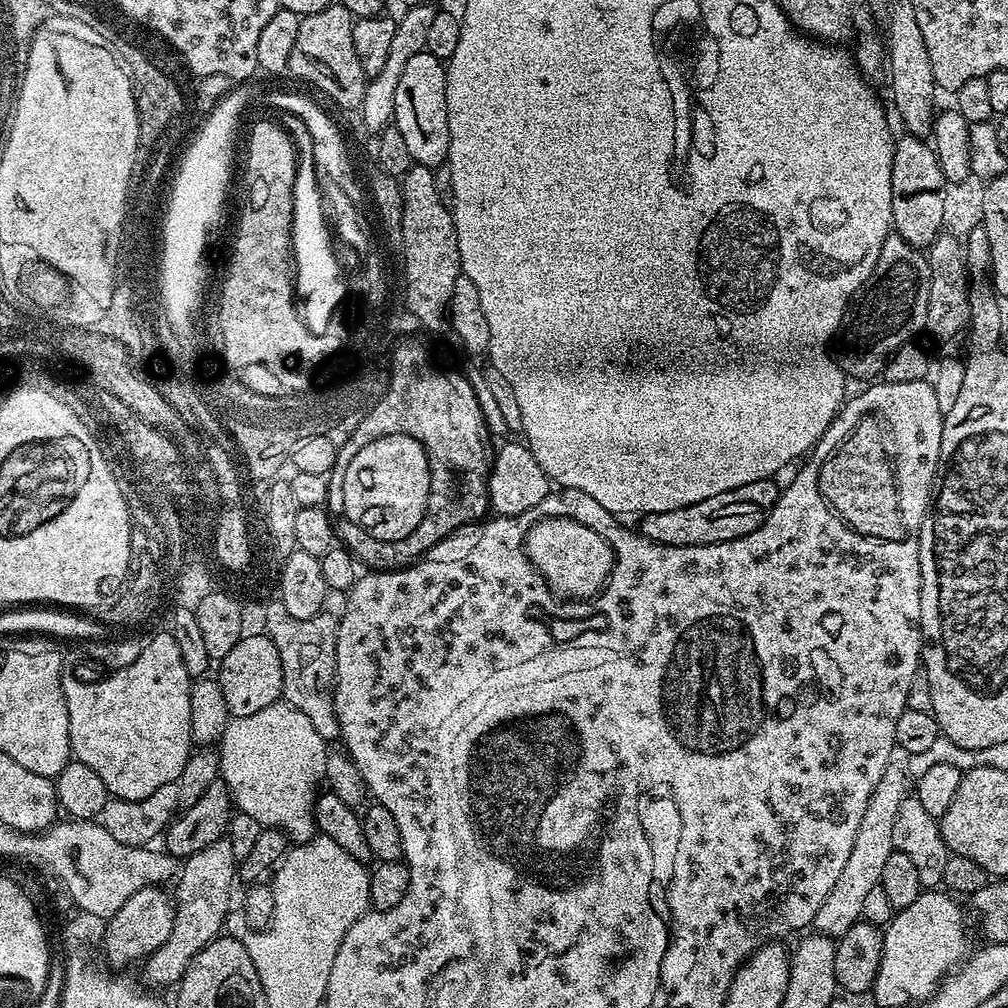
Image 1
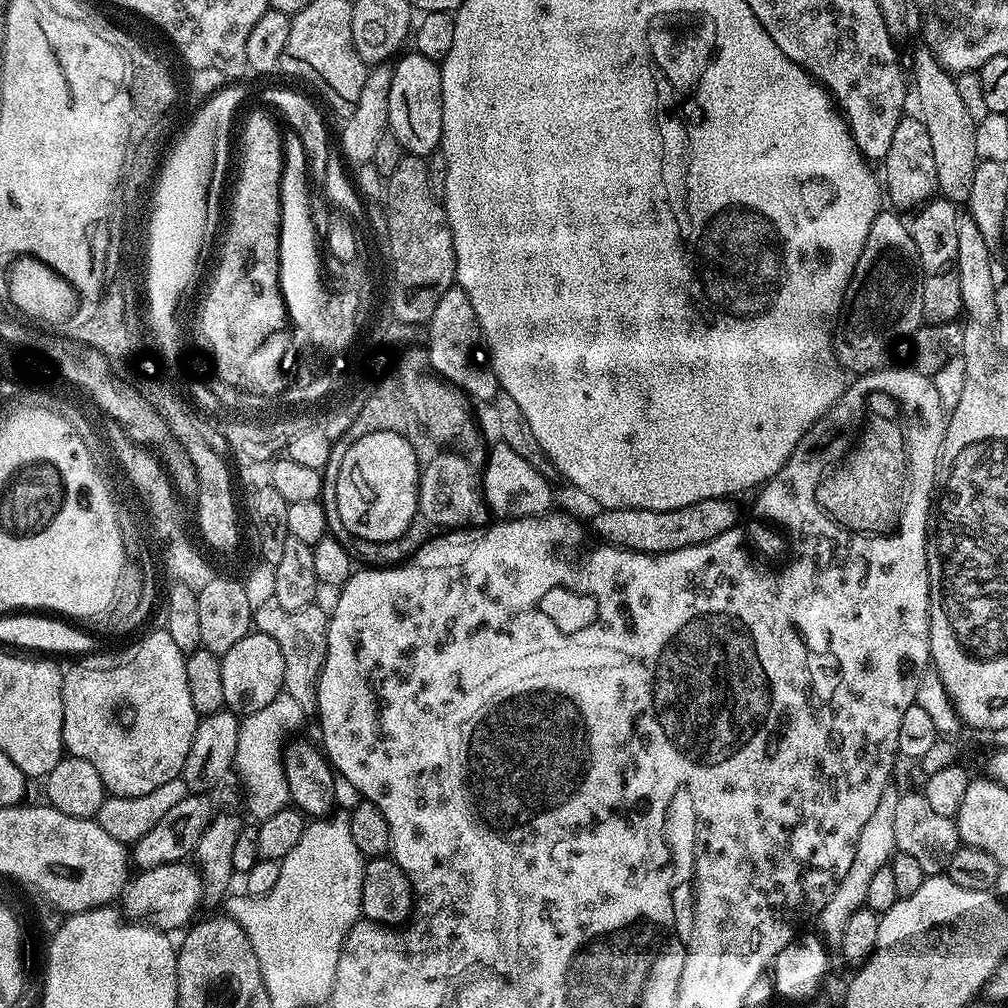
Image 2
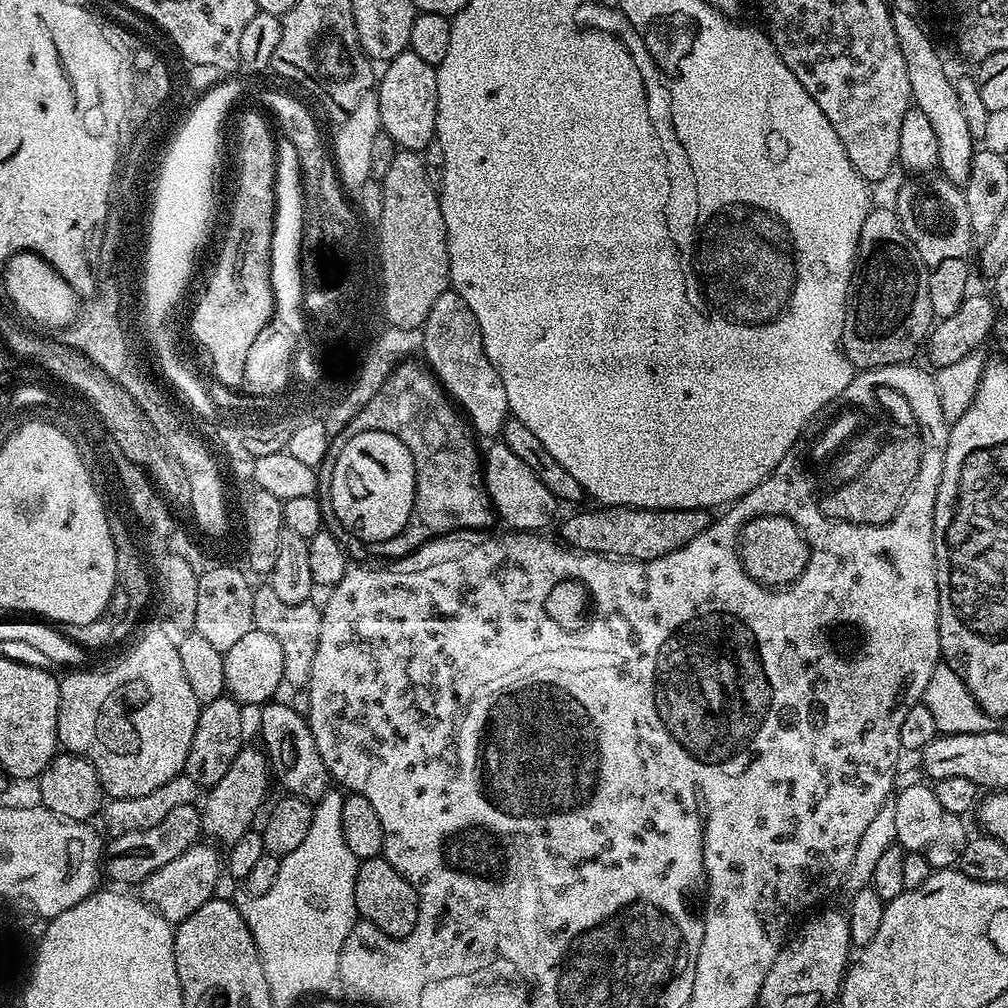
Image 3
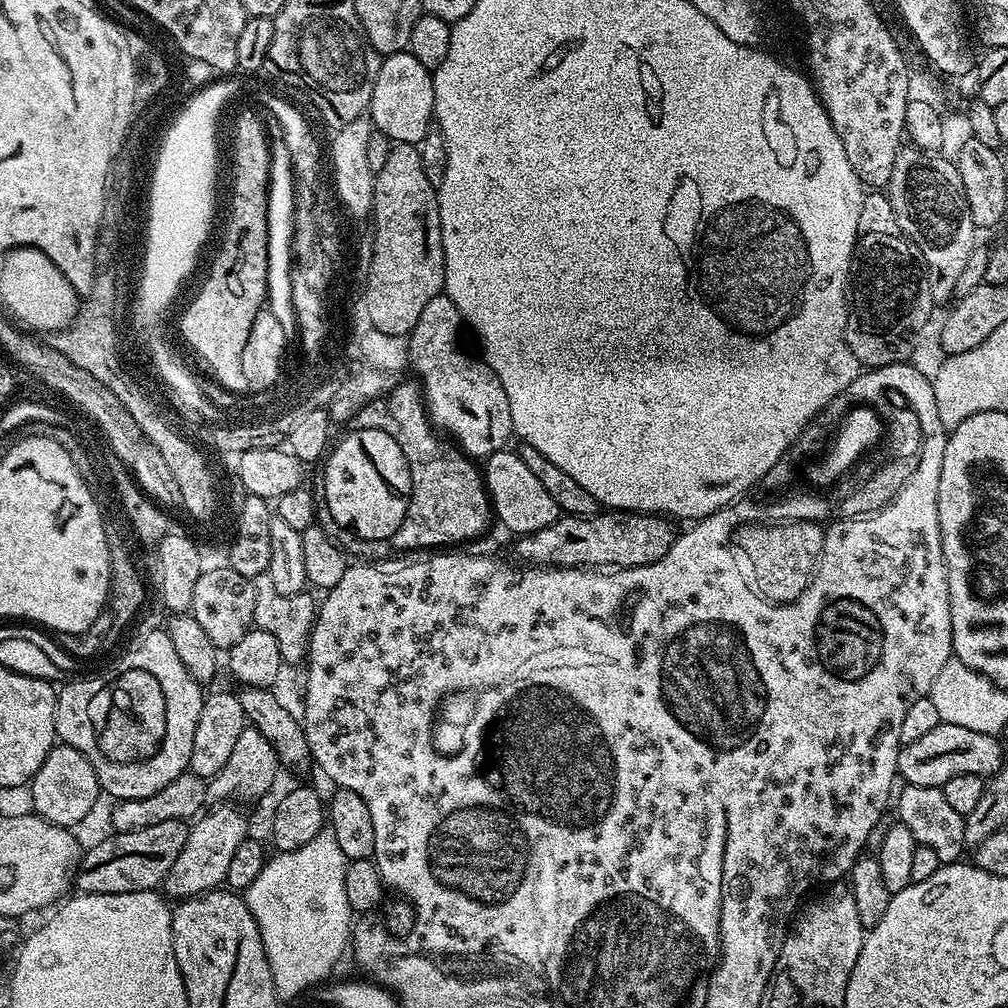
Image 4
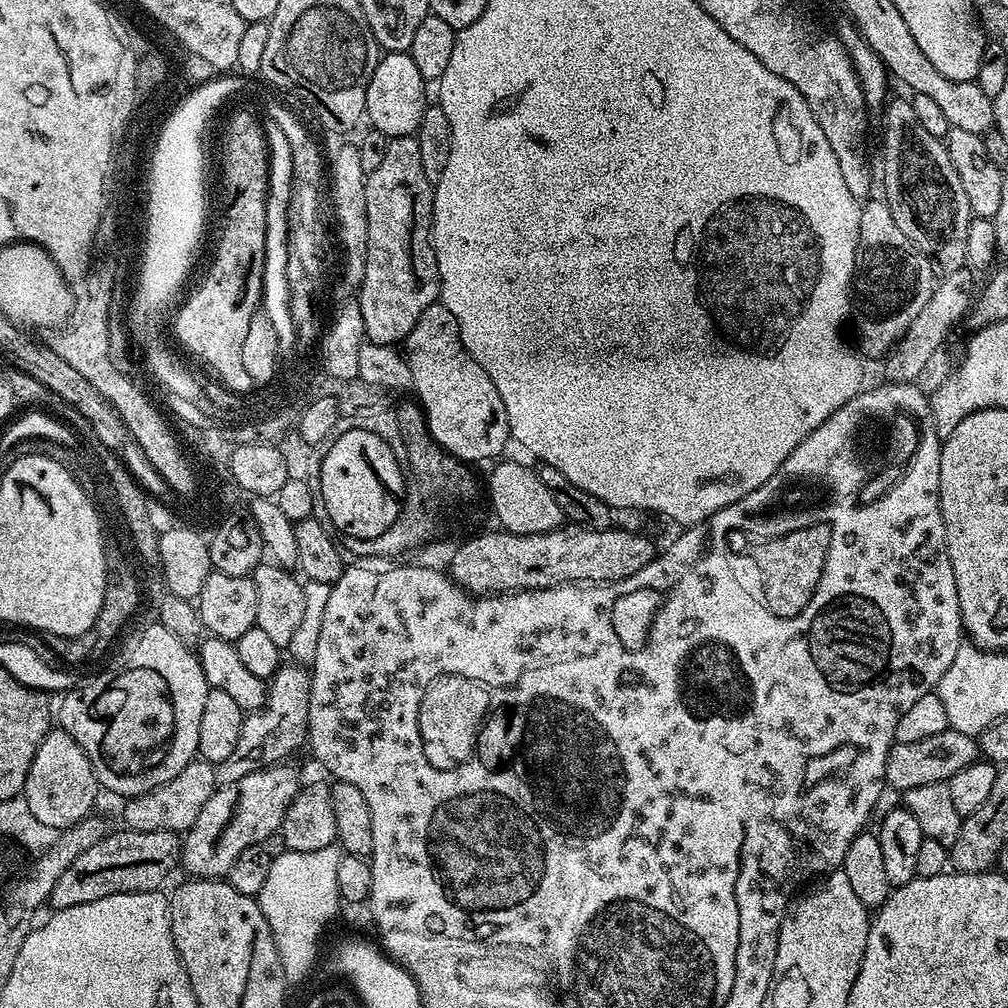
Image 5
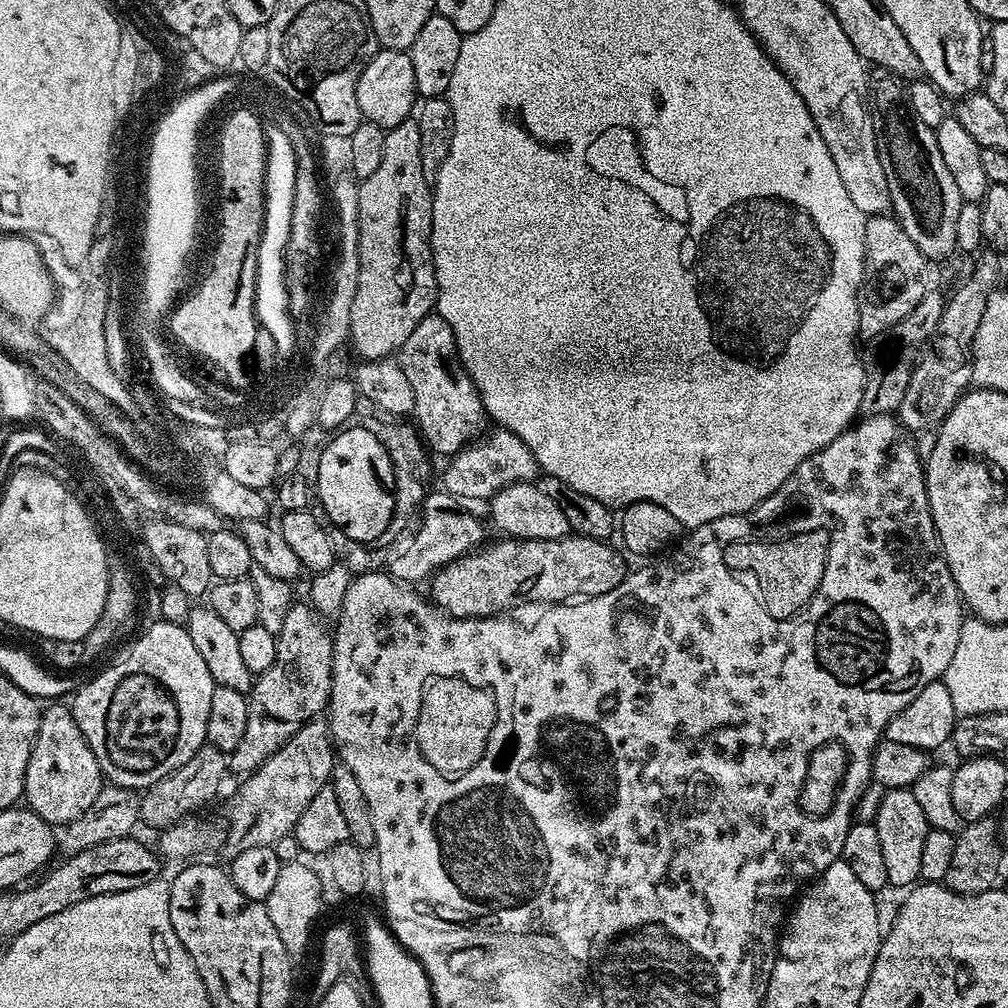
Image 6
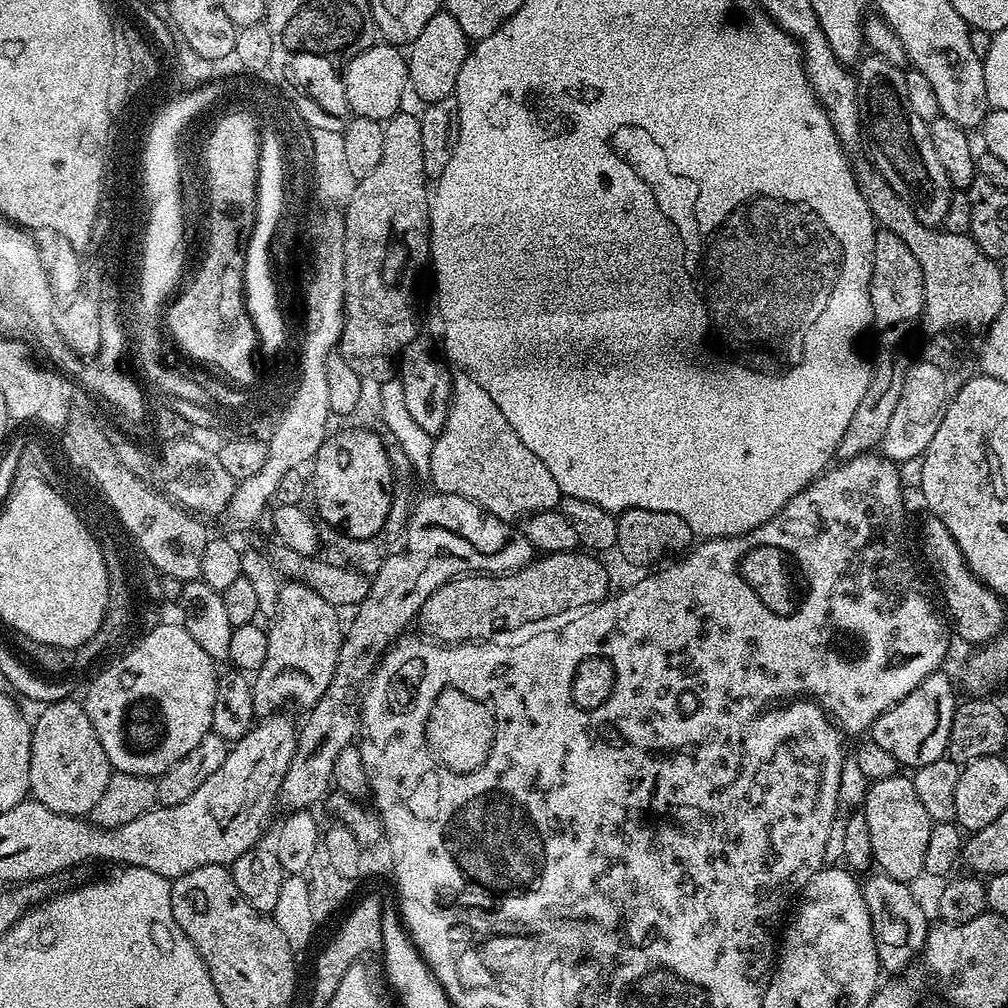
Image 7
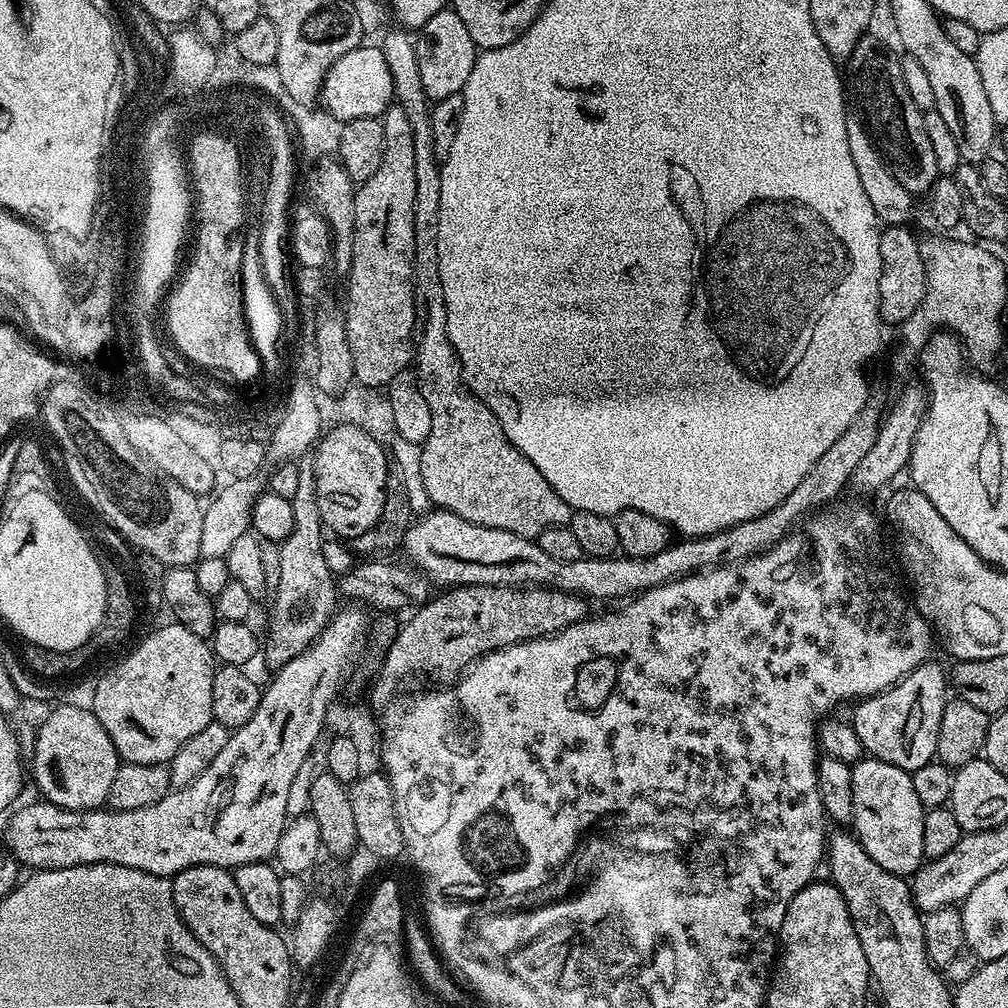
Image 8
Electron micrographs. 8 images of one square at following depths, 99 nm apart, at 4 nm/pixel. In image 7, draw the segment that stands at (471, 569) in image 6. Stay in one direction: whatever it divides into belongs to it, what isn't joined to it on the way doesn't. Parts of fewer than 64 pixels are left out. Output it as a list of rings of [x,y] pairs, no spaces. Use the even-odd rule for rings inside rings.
[[[584,550],[549,552],[517,572],[457,576],[426,598],[420,607],[419,631],[442,644],[467,644],[491,637],[488,636],[491,632],[503,628],[520,628],[523,624],[583,610],[610,595],[608,572],[600,560],[603,559]]]

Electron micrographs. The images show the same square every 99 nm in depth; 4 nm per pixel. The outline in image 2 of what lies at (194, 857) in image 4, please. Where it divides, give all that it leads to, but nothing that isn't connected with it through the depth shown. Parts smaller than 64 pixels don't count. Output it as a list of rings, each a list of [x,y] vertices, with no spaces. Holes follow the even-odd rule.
[[[191,863],[154,866],[137,871],[129,879],[122,893],[125,912],[123,915],[129,921],[143,922],[160,929],[161,932],[172,934],[175,933],[175,928],[183,929],[193,919],[191,916],[195,914],[200,900],[204,899],[204,881],[200,879],[199,871]]]

